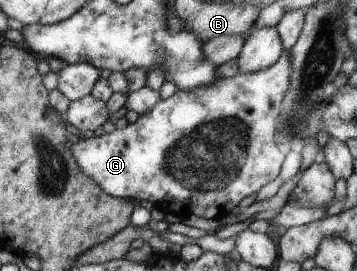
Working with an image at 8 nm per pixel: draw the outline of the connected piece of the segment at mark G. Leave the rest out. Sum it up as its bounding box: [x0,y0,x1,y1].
[72,51,290,220]

